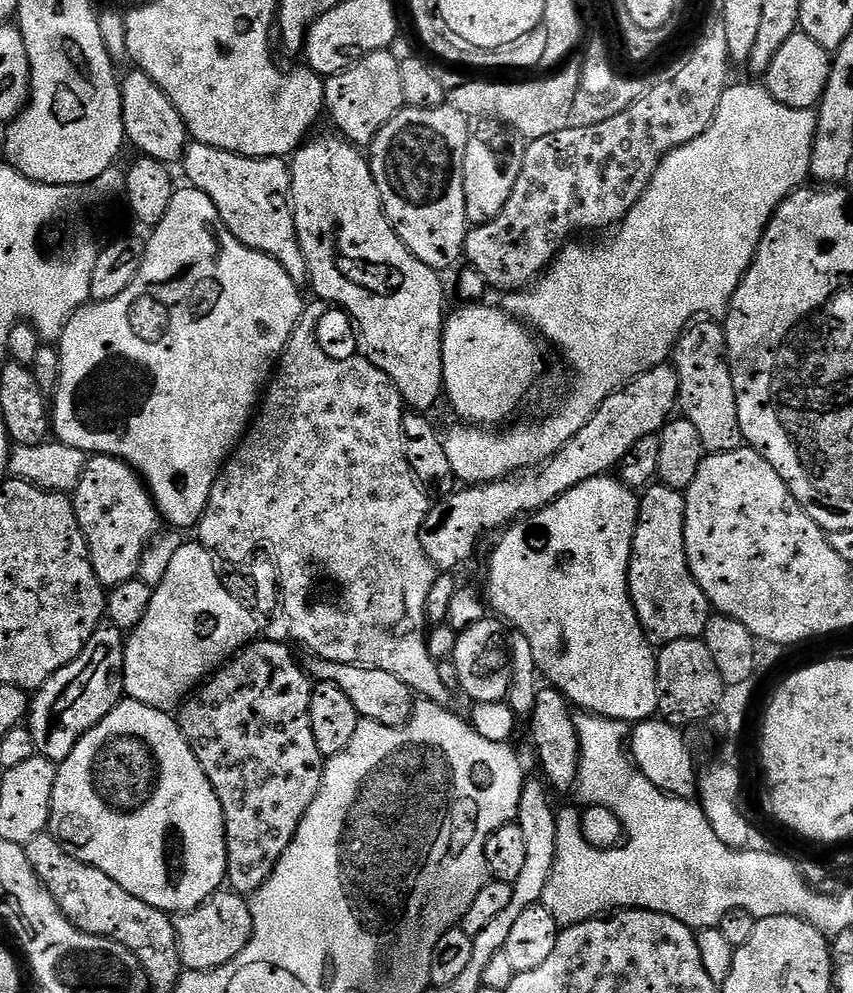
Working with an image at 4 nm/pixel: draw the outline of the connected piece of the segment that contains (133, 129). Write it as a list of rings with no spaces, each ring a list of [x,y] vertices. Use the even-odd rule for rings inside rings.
[[[132,70],[128,77],[123,77],[120,84],[120,110],[124,120],[124,134],[129,145],[133,144],[137,148],[137,153],[143,154],[147,159],[169,162],[168,160],[179,161],[184,153],[184,149],[190,143],[188,128],[184,125],[184,120],[178,114],[178,110],[166,98],[166,94],[146,73],[139,70]]]

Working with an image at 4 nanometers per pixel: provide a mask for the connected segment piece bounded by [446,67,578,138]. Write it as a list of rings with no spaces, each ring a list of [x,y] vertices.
[[[575,67],[564,68],[541,80],[524,80],[521,84],[491,84],[488,80],[468,80],[458,85],[449,96],[447,93],[446,100],[459,112],[463,112],[465,117],[501,120],[509,129],[517,133],[520,131],[524,138],[535,138],[553,131],[563,121],[560,119],[568,112],[568,104],[577,83],[578,72]]]

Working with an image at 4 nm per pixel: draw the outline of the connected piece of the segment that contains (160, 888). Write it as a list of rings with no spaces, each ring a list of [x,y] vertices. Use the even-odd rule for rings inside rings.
[[[127,698],[121,699],[121,701],[121,704],[114,705],[112,709],[109,707],[95,721],[95,724],[97,723],[96,729],[94,729],[95,724],[91,729],[93,742],[98,747],[104,748],[108,757],[105,760],[94,761],[92,772],[80,760],[72,760],[69,764],[61,763],[59,765],[58,775],[52,782],[52,793],[46,803],[47,831],[55,836],[65,849],[70,850],[73,856],[77,856],[82,862],[102,870],[102,874],[106,874],[114,882],[118,882],[118,886],[122,886],[122,890],[130,890],[130,894],[134,894],[134,898],[142,898],[142,902],[154,906],[165,914],[176,914],[195,905],[213,887],[213,885],[211,886],[212,875],[216,872],[216,850],[219,851],[222,842],[223,817],[220,814],[219,804],[215,799],[213,790],[196,763],[192,748],[185,743],[184,736],[180,732],[180,725],[176,723],[175,719],[171,715],[167,716],[167,711],[164,708],[153,708],[151,704],[143,704]]]

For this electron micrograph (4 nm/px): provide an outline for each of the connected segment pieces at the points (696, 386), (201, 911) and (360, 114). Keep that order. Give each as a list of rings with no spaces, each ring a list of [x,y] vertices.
[[[696,318],[685,327],[676,337],[671,349],[671,363],[676,370],[676,381],[680,383],[678,393],[678,408],[681,408],[683,419],[689,420],[698,430],[698,438],[705,449],[712,452],[728,452],[731,448],[741,447],[742,437],[738,426],[738,406],[734,398],[734,382],[728,369],[728,362],[724,350],[724,329],[712,318]]]
[[[213,891],[207,898],[201,899],[195,906],[181,911],[175,917],[176,945],[174,948],[178,953],[179,963],[181,960],[185,964],[183,966],[185,969],[213,968],[233,955],[241,943],[240,912],[242,916],[242,900],[240,904],[239,898],[231,896],[228,892],[215,892]]]
[[[379,50],[361,55],[359,59],[348,65],[343,72],[324,80],[324,108],[332,115],[336,123],[337,133],[343,134],[357,146],[371,145],[372,137],[377,128],[393,115],[404,104],[402,84],[400,82],[400,60],[392,57],[388,50]]]

